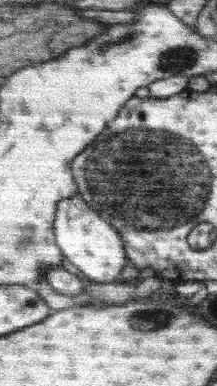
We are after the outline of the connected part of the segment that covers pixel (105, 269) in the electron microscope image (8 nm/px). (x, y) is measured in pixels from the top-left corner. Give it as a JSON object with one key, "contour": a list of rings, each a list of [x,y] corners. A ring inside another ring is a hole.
{"contour":[[[80,195],[64,200],[64,205],[60,205],[60,217],[56,217],[54,227],[56,241],[60,241],[64,257],[80,271],[80,275],[87,282],[116,282],[120,271],[130,265],[119,230],[88,206]]]}

